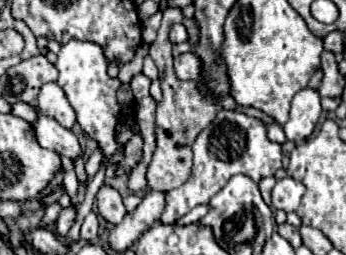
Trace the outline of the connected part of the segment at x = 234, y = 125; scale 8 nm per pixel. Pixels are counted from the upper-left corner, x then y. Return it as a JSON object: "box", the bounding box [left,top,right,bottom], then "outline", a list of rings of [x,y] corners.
{"box":[161,106,281,224],"outline":[[[217,106],[213,122],[201,130],[193,144],[193,168],[191,178],[175,190],[165,194],[167,206],[161,214],[163,224],[173,224],[199,204],[207,204],[235,174],[247,174],[253,182],[265,176],[273,176],[281,168],[281,144],[267,138],[267,124],[259,118],[251,118],[243,112],[225,110]]]}

